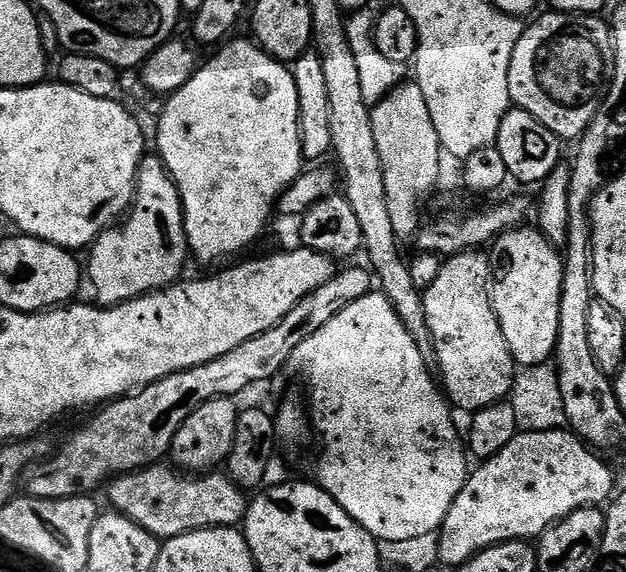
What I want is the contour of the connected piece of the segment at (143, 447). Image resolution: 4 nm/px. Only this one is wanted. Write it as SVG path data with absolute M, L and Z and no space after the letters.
M349 267L345 270L342 268L317 291L305 295L305 299L301 299L301 303L297 303L297 307L293 307L293 311L289 311L289 315L285 315L285 319L281 319L281 323L277 323L277 327L269 327L269 331L265 331L261 335L253 335L253 339L245 339L245 343L241 343L241 347L233 347L233 351L229 351L229 355L221 355L221 359L201 363L201 367L186 369L160 381L154 381L152 385L144 385L138 391L102 406L88 425L81 426L56 453L54 450L50 456L40 460L26 474L26 496L56 501L57 499L91 495L94 494L93 491L98 485L106 486L112 479L122 477L125 473L137 473L149 465L162 462L171 452L171 444L181 423L185 423L185 419L189 419L189 415L193 415L193 411L197 411L197 407L222 397L238 398L238 393L245 392L250 385L259 385L262 381L277 376L283 368L286 370L293 351L297 351L297 347L301 347L301 343L305 343L305 339L309 339L309 335L317 335L317 331L325 323L329 323L334 315L339 314L357 299L372 292L372 289L373 275L368 268Z

